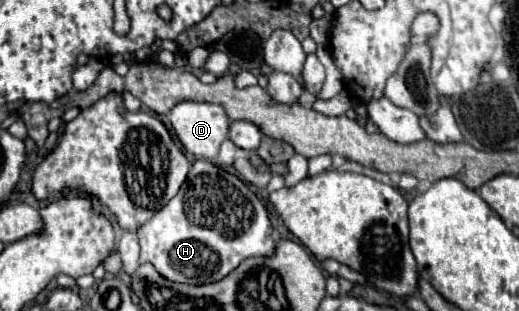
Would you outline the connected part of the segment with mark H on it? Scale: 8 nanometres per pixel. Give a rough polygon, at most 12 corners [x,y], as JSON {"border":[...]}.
{"border":[[197,159],[139,231],[141,259],[205,285],[277,243],[265,205]]}

